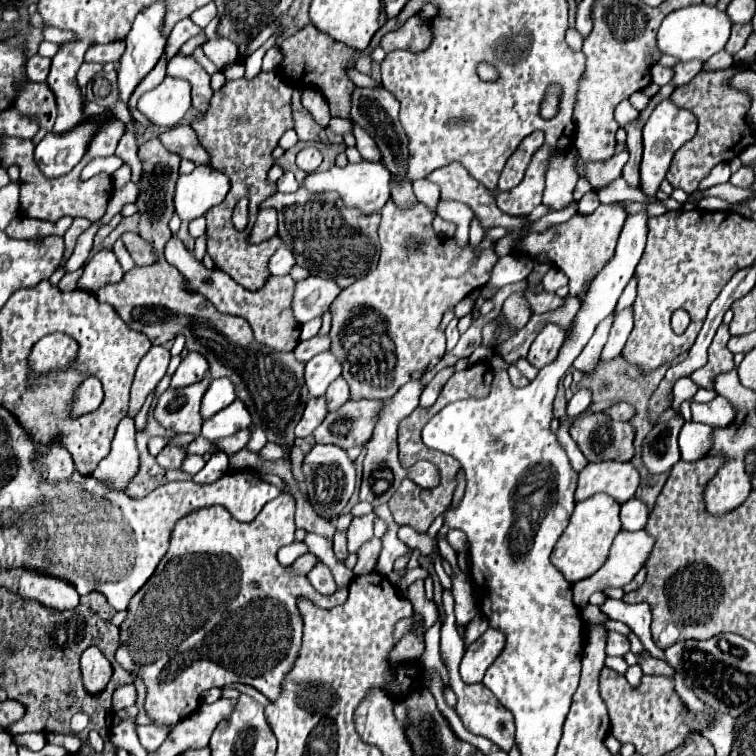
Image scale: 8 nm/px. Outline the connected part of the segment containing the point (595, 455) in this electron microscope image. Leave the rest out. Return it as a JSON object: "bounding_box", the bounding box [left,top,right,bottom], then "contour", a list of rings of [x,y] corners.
{"bounding_box":[570,412,634,462],"contour":[[[592,412],[570,424],[570,436],[588,462],[630,462],[634,456],[634,426],[618,422],[604,412]]]}

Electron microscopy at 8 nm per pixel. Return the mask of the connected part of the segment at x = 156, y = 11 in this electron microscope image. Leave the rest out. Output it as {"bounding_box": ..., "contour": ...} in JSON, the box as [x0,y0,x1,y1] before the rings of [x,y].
{"bounding_box":[118,2,166,102],"contour":[[[154,2],[152,6],[144,8],[140,14],[136,14],[132,30],[126,36],[126,52],[118,62],[120,64],[118,66],[118,88],[120,88],[120,100],[122,102],[128,102],[134,88],[138,86],[138,82],[158,64],[158,60],[164,52],[164,46],[166,46],[166,36],[162,34],[164,12],[166,12],[164,2]]]}

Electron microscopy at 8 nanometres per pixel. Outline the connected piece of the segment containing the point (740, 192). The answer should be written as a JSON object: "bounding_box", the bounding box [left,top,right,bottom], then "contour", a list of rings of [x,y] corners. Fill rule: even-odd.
{"bounding_box":[689,182,754,204],"contour":[[[727,182],[714,186],[706,190],[706,192],[696,190],[689,195],[689,198],[695,196],[696,203],[698,203],[702,198],[716,196],[730,202],[731,204],[736,204],[736,202],[746,202],[748,198],[752,198],[752,194],[754,194],[752,190],[744,190],[744,188],[735,187],[730,182]]]}

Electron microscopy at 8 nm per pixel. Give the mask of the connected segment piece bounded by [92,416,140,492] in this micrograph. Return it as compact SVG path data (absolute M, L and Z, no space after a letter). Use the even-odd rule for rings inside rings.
M126 416L118 424L110 454L98 464L92 476L102 484L106 484L110 490L126 492L126 486L136 476L138 468L140 468L140 454L136 448L134 420Z

